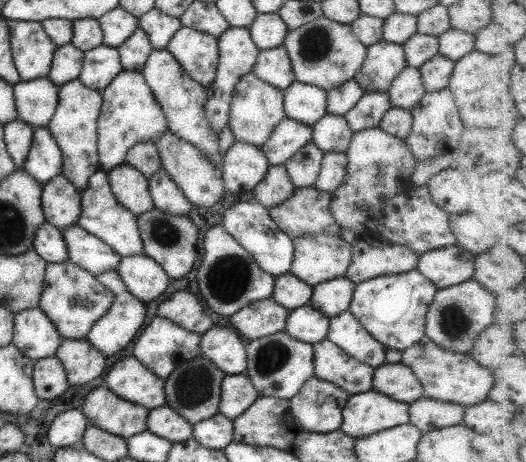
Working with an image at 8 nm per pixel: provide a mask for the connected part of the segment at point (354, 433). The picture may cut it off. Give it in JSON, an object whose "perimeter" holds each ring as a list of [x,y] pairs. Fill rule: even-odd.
{"perimeter":[[[374,390],[349,395],[341,412],[339,431],[350,438],[386,430],[409,422],[409,406]]]}

